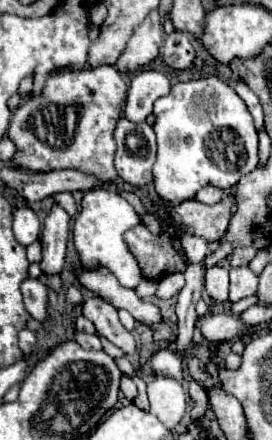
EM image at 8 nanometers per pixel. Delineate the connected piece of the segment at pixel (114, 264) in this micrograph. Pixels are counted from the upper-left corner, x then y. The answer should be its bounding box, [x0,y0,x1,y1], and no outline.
[73,188,143,288]

